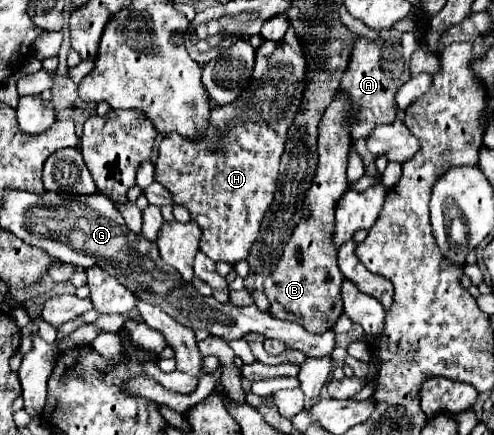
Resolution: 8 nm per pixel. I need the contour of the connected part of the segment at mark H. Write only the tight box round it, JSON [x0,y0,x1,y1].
[155,28,307,264]

